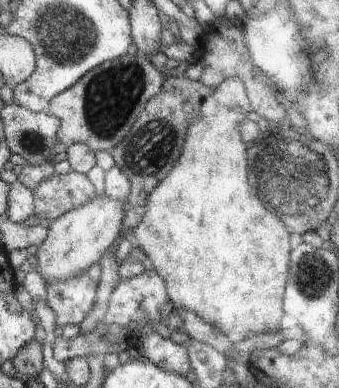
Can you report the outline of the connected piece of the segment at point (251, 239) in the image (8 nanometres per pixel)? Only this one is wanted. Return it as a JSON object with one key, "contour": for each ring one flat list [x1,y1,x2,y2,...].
{"contour":[[240,77,228,78,224,80,210,96,203,98,200,108,200,120,194,122,188,128,188,138,184,144,184,152,180,156,180,162,174,166,174,170,156,185,156,188,148,194,147,202,141,210,143,216,140,223,134,227,129,234,134,239,134,245,139,247,148,258,148,264,156,270,158,274,162,274,162,278,168,284,168,296,174,304,174,308,182,308,182,310,190,310,194,314,198,314,204,322,216,326,216,330,225,335,229,340,246,339,248,334,256,335,260,333,274,333,281,330,282,316,282,296,284,296,284,286,286,286,286,278,288,278,288,252,290,252,290,244,288,244,288,232,284,228,284,224,270,214,264,204,258,200,258,196,254,192,250,192,250,184,248,184,248,174,246,174,246,144,240,140,238,134,238,122,242,118,246,118,252,108,248,100,248,94,242,79]]}

